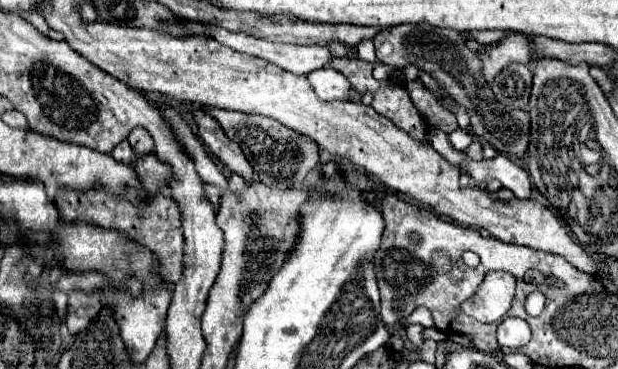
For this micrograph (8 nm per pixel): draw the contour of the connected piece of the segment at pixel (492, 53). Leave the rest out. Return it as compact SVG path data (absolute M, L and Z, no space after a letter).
M514 32L508 38L486 46L486 52L482 52L480 56L482 56L482 74L488 82L492 82L494 76L512 62L530 66L530 36Z

